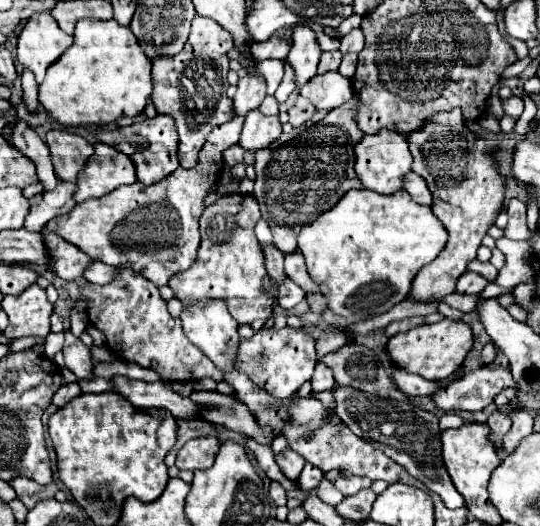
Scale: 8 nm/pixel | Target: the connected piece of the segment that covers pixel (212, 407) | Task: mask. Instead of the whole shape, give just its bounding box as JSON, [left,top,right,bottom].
[189,391,273,445]

